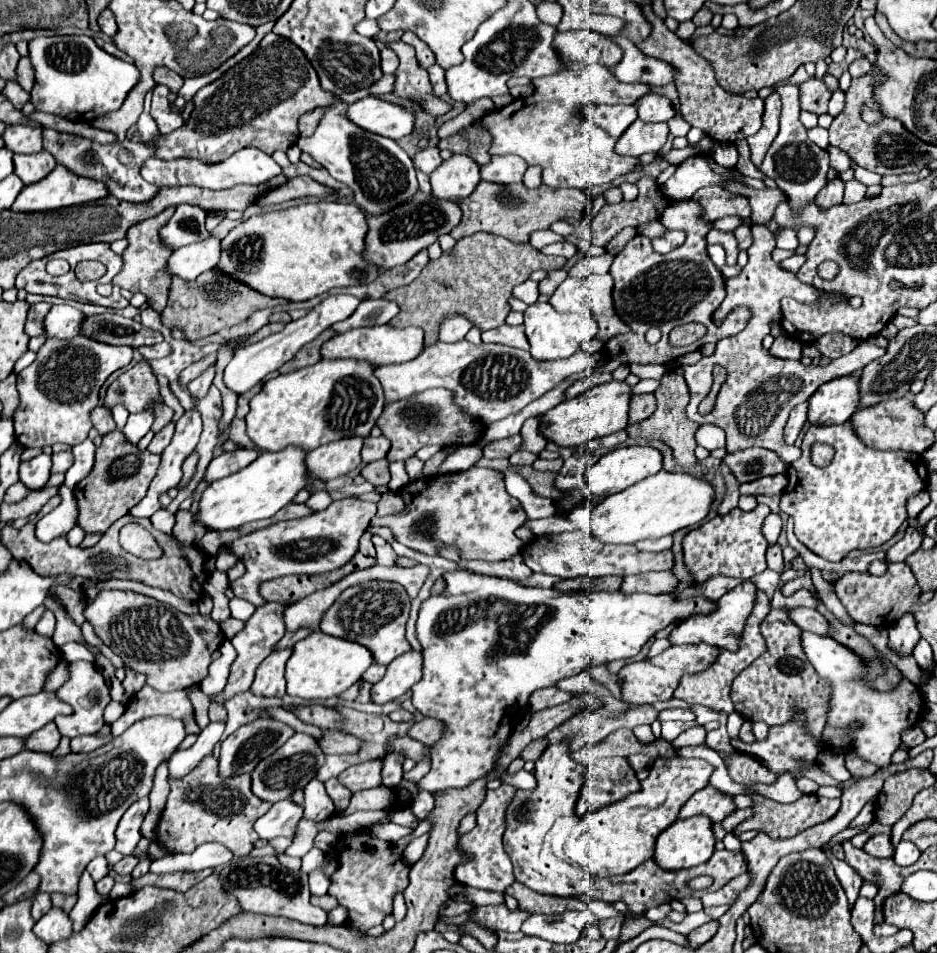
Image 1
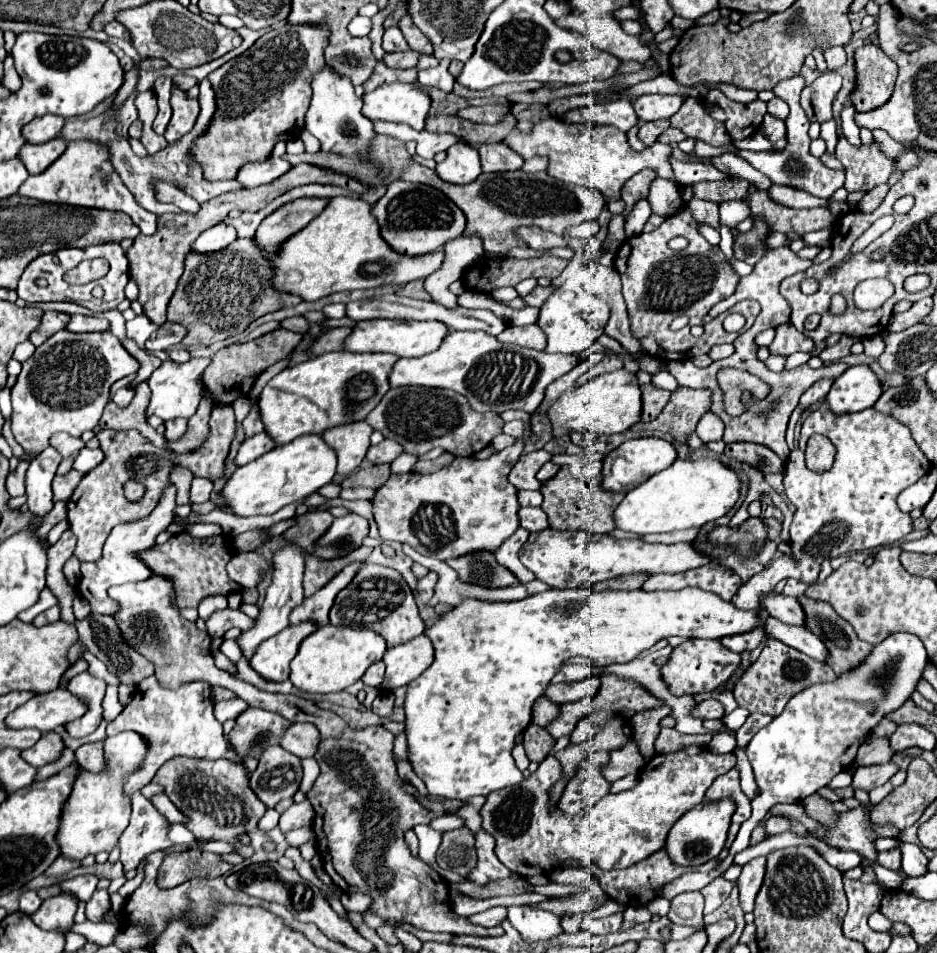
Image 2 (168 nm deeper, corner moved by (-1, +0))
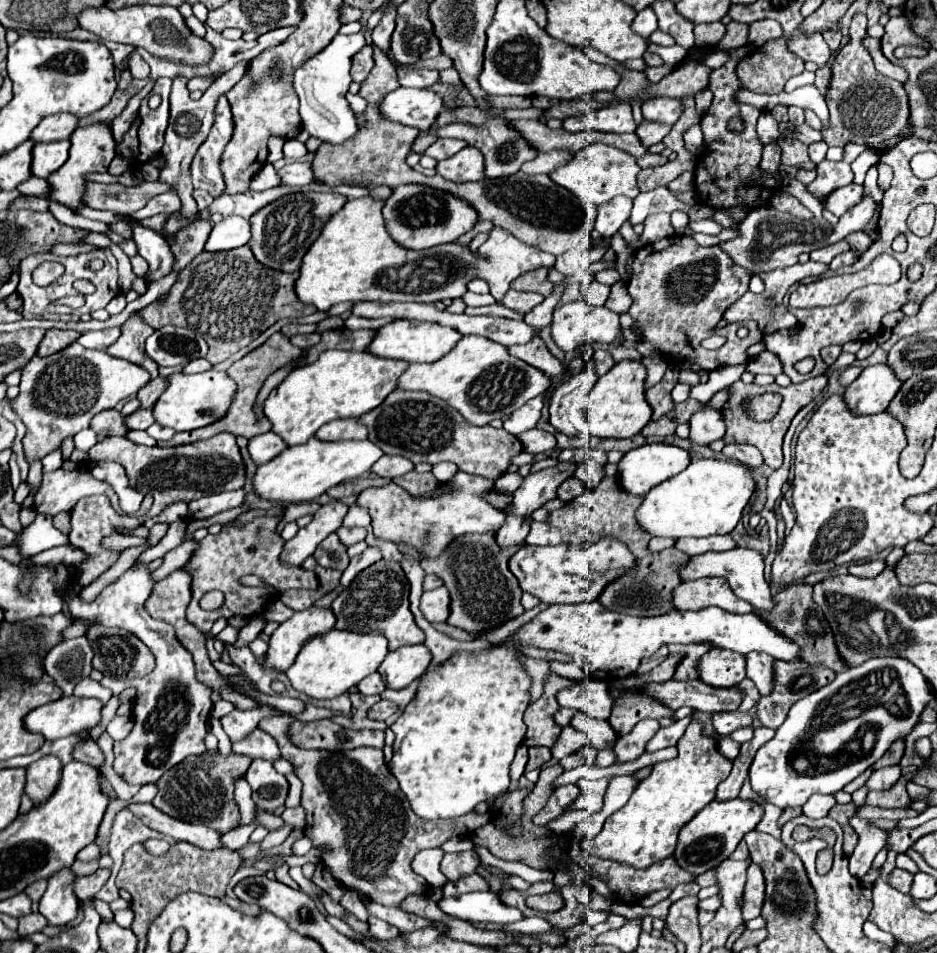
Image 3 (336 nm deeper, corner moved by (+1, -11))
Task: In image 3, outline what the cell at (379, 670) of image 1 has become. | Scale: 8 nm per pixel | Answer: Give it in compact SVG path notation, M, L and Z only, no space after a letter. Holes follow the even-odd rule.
M372 673L372 675L368 675L366 679L362 679L358 683L358 689L360 689L362 695L378 695L386 689L386 685L384 685L380 673Z

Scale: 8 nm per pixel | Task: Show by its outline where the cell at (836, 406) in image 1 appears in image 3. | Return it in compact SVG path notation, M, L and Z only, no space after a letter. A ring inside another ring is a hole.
M872 365L862 371L862 375L848 385L846 389L846 403L850 411L860 415L872 415L886 411L902 381L894 375L890 365Z

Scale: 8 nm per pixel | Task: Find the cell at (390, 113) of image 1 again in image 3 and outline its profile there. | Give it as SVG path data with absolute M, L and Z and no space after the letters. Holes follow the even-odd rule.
M398 87L380 103L380 113L396 123L428 131L444 109L444 101L432 89Z

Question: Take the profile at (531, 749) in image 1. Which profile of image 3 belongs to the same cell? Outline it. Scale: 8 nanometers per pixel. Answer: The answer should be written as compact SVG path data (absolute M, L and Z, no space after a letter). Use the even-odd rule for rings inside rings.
M530 747L530 761L526 765L526 771L532 771L532 769L540 769L546 761L550 761L550 749L544 749L544 747Z

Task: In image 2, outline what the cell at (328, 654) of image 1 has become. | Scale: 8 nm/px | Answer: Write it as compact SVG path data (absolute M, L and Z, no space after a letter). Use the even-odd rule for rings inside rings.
M320 626L308 638L302 640L298 654L290 662L290 682L302 692L330 694L342 692L362 678L370 664L382 660L386 652L384 638L376 636L372 630L354 630L340 626Z

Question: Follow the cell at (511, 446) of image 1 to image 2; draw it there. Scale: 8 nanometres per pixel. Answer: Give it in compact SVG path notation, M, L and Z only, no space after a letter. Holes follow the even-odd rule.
M520 410L502 412L507 420L520 419L526 422L524 434L516 442L500 452L494 452L486 460L456 458L450 466L434 474L398 474L390 476L388 484L376 490L374 518L382 540L396 540L410 544L416 552L450 560L466 556L470 552L496 552L504 540L508 540L520 528L520 504L516 500L516 488L508 482L508 472L524 452L524 444L534 436L532 414Z

